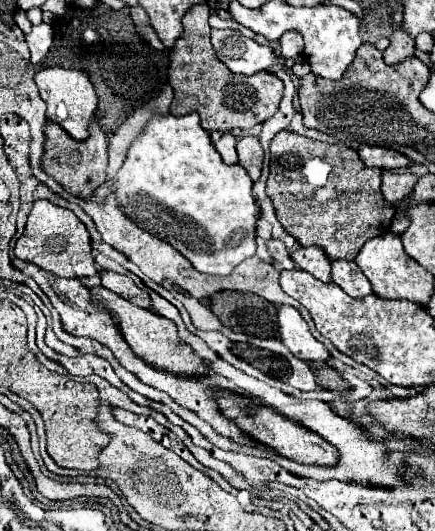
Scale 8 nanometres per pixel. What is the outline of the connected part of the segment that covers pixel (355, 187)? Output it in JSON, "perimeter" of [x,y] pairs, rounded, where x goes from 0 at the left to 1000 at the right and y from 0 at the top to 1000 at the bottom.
{"perimeter":[[[648,247],[630,258],[630,266],[621,269],[621,284],[625,284],[625,303],[621,303],[621,333],[616,333],[616,348],[611,348],[611,367],[625,375],[630,382],[630,394],[634,394],[634,409],[639,416],[657,427],[657,435],[699,465],[708,461],[731,461],[749,473],[749,480],[759,488],[800,488],[809,492],[818,480],[823,480],[823,469],[832,469],[832,461],[878,439],[892,439],[897,435],[897,420],[906,412],[906,390],[887,382],[887,375],[878,371],[878,360],[874,360],[874,345],[878,345],[878,322],[874,318],[860,318],[860,315],[846,315],[828,296],[823,296],[823,284],[795,277],[791,269],[772,269],[772,273],[759,273],[759,269],[740,269],[740,266],[717,266],[708,258],[694,258],[694,254],[680,254],[680,250],[667,250],[667,247]]]}

